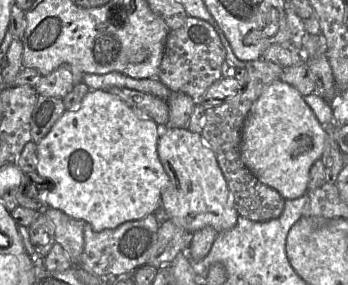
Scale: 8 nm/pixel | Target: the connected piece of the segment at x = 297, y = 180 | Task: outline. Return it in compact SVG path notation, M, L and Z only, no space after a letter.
M281 80L271 83L252 106L245 120L241 159L263 184L275 189L285 200L308 193L309 173L313 163L321 159L326 131L304 96Z

